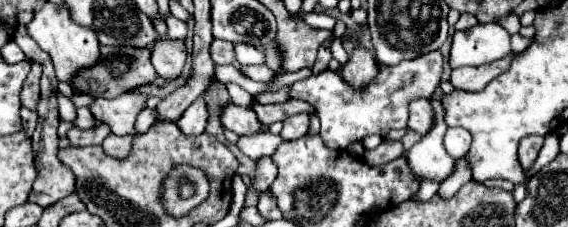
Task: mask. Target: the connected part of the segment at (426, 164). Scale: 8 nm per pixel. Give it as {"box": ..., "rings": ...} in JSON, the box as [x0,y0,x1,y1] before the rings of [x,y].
{"box":[407,100,455,180],"rings":[[[429,100],[433,106],[433,126],[431,130],[407,152],[409,166],[417,176],[445,180],[453,170],[455,158],[451,158],[443,148],[443,136],[447,130],[445,108],[441,100]]]}

